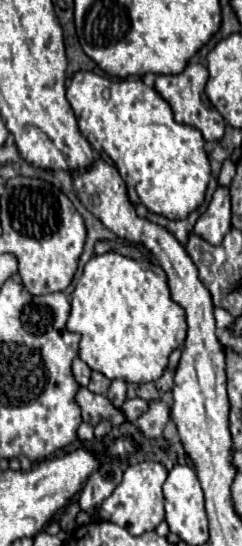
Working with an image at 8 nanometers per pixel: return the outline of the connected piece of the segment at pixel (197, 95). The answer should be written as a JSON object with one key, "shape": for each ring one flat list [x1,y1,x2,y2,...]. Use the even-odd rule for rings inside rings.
{"shape":[[188,64,186,70,180,72,180,74,160,74,156,78,154,88,160,92,162,98,166,98,166,102,170,104,170,108,174,112,174,120,178,124,188,124,188,126,200,130,204,140,210,142,210,140,220,140,224,136,226,122,220,116,220,112,216,112,216,108,212,108,208,96,204,94,206,80,208,80,206,66,202,66,202,64]]}

